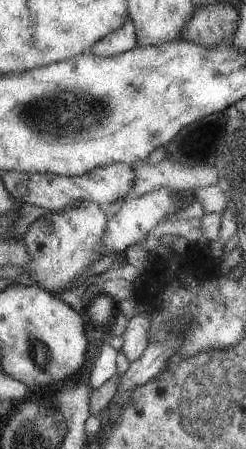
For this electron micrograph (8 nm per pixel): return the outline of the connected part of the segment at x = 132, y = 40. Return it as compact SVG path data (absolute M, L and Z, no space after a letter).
M130 17L126 18L125 25L121 29L114 30L102 37L100 41L94 42L88 52L99 57L111 57L126 52L138 45L136 42L136 30Z

